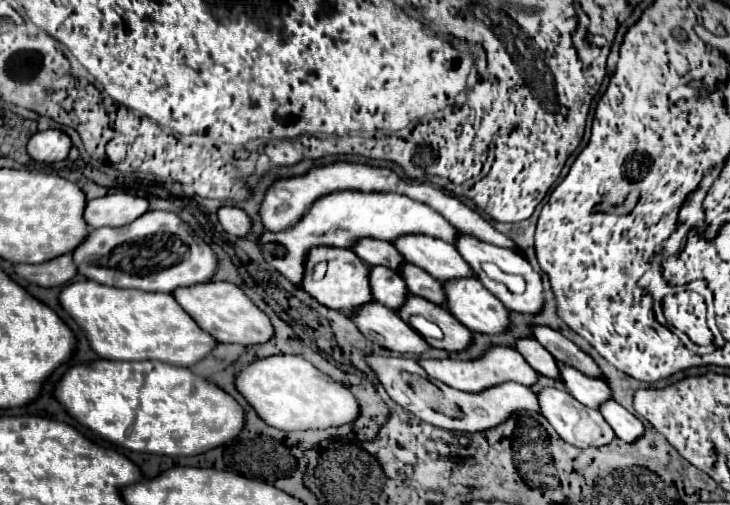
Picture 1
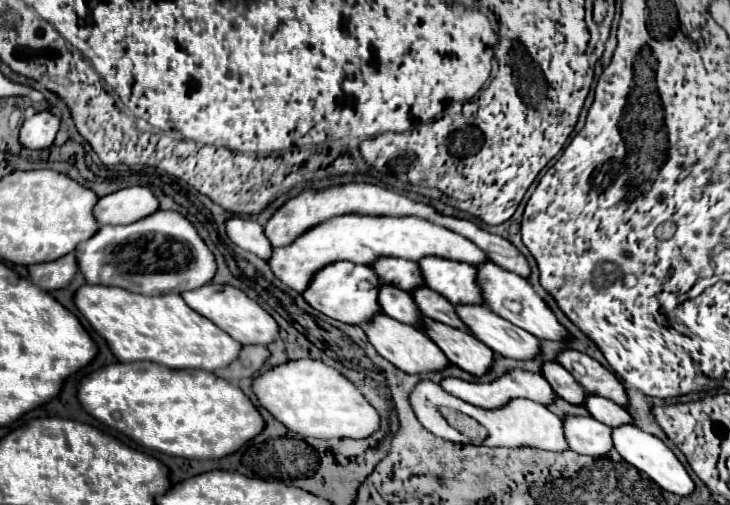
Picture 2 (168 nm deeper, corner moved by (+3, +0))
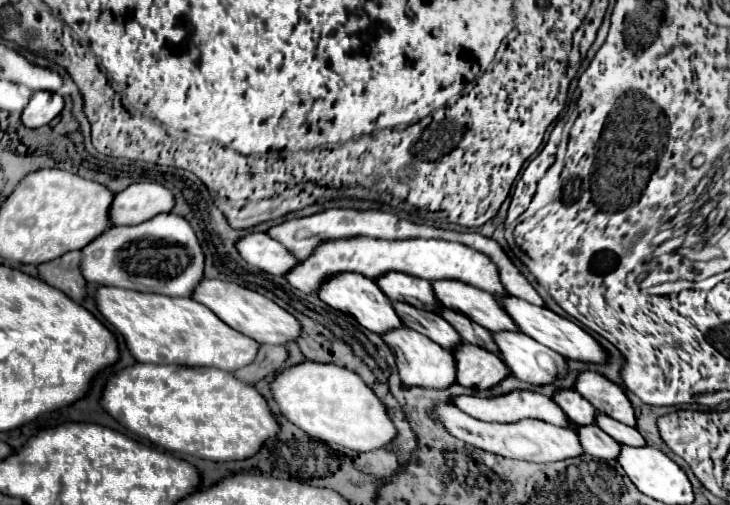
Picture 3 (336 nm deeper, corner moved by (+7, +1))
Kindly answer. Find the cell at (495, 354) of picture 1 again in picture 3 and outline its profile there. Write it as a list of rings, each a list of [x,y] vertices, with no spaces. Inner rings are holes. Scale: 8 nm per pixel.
[[[512,391],[512,393],[496,397],[496,399],[480,399],[480,397],[466,397],[464,395],[464,397],[456,397],[454,405],[460,411],[464,411],[466,415],[480,419],[480,421],[488,421],[488,423],[516,423],[520,419],[540,419],[540,421],[552,423],[556,427],[568,427],[572,431],[578,429],[550,397],[544,397],[544,395],[534,393],[534,391]]]

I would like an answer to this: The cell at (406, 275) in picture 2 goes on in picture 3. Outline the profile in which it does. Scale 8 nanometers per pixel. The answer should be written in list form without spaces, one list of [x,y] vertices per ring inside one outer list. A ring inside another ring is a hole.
[[[390,273],[380,279],[376,279],[378,287],[392,299],[400,303],[408,303],[412,307],[424,309],[424,311],[440,311],[440,301],[434,295],[434,289],[428,281],[416,279],[412,275],[404,273]]]

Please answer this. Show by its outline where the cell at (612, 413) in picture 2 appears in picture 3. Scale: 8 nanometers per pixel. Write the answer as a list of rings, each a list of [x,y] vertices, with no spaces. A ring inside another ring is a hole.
[[[598,415],[596,417],[596,425],[606,431],[612,439],[616,439],[620,445],[628,445],[628,447],[644,447],[644,437],[638,433],[638,429],[628,427],[616,419],[608,419],[606,415]]]

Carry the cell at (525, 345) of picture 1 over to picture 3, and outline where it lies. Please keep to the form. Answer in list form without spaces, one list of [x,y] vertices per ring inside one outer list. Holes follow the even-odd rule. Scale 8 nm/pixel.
[[[574,389],[554,393],[554,401],[562,407],[566,417],[576,425],[592,425],[596,423],[596,409]]]

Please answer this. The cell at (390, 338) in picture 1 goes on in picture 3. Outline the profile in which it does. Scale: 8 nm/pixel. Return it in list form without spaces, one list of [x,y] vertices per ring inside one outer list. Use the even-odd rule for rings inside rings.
[[[400,327],[400,329],[384,333],[382,339],[390,345],[390,349],[396,355],[400,381],[406,387],[446,389],[446,387],[450,387],[456,381],[456,359],[454,359],[454,353],[444,349],[444,347],[440,347],[438,343],[434,343],[426,335],[422,335],[422,333],[414,331],[414,329],[408,329],[408,327]]]

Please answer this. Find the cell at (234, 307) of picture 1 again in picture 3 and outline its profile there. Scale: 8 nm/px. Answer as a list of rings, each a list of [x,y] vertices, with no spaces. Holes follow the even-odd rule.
[[[202,279],[200,285],[196,287],[192,299],[204,303],[208,309],[212,309],[224,323],[228,323],[232,329],[256,339],[258,343],[268,343],[268,345],[286,345],[288,341],[296,341],[302,333],[302,327],[298,319],[276,305],[272,299],[250,291],[242,285],[220,281],[220,279]]]

